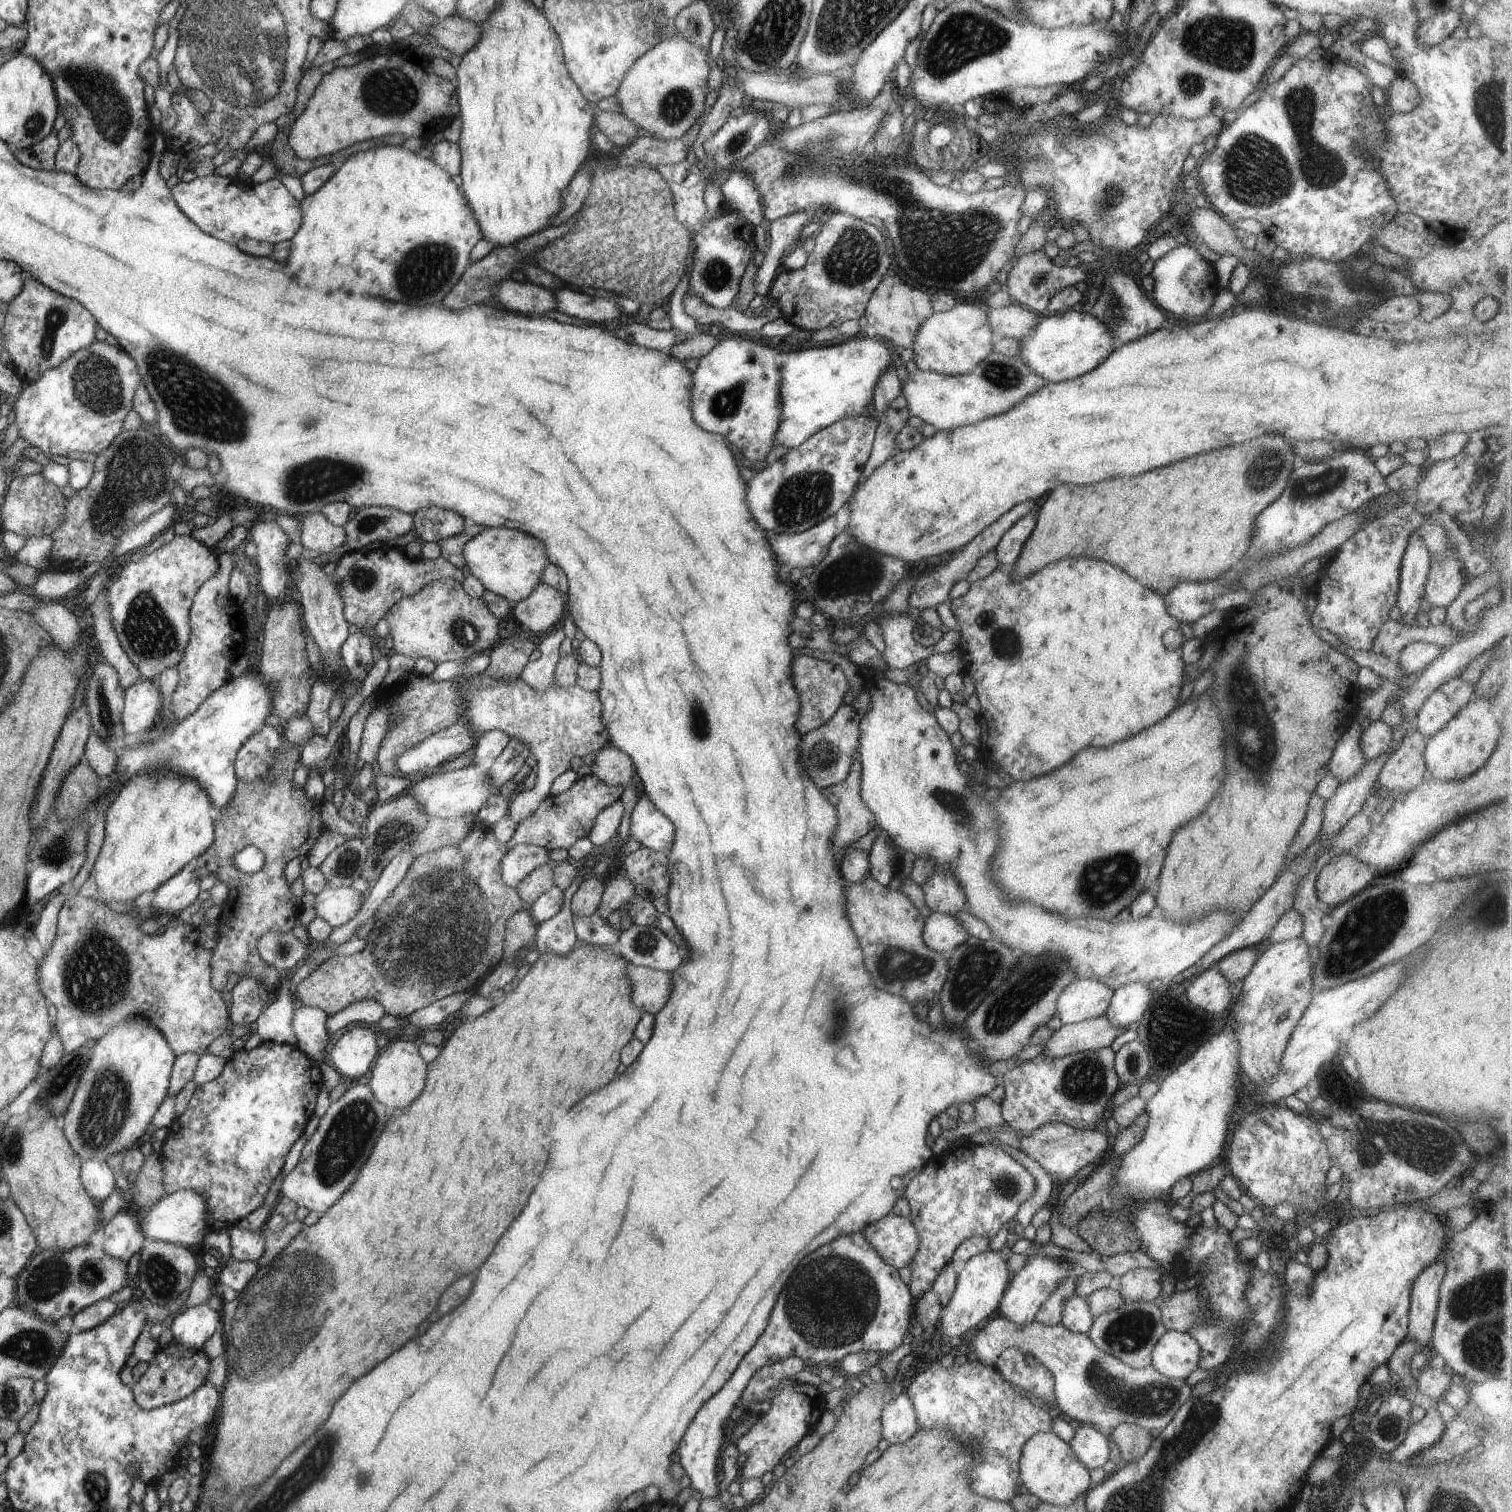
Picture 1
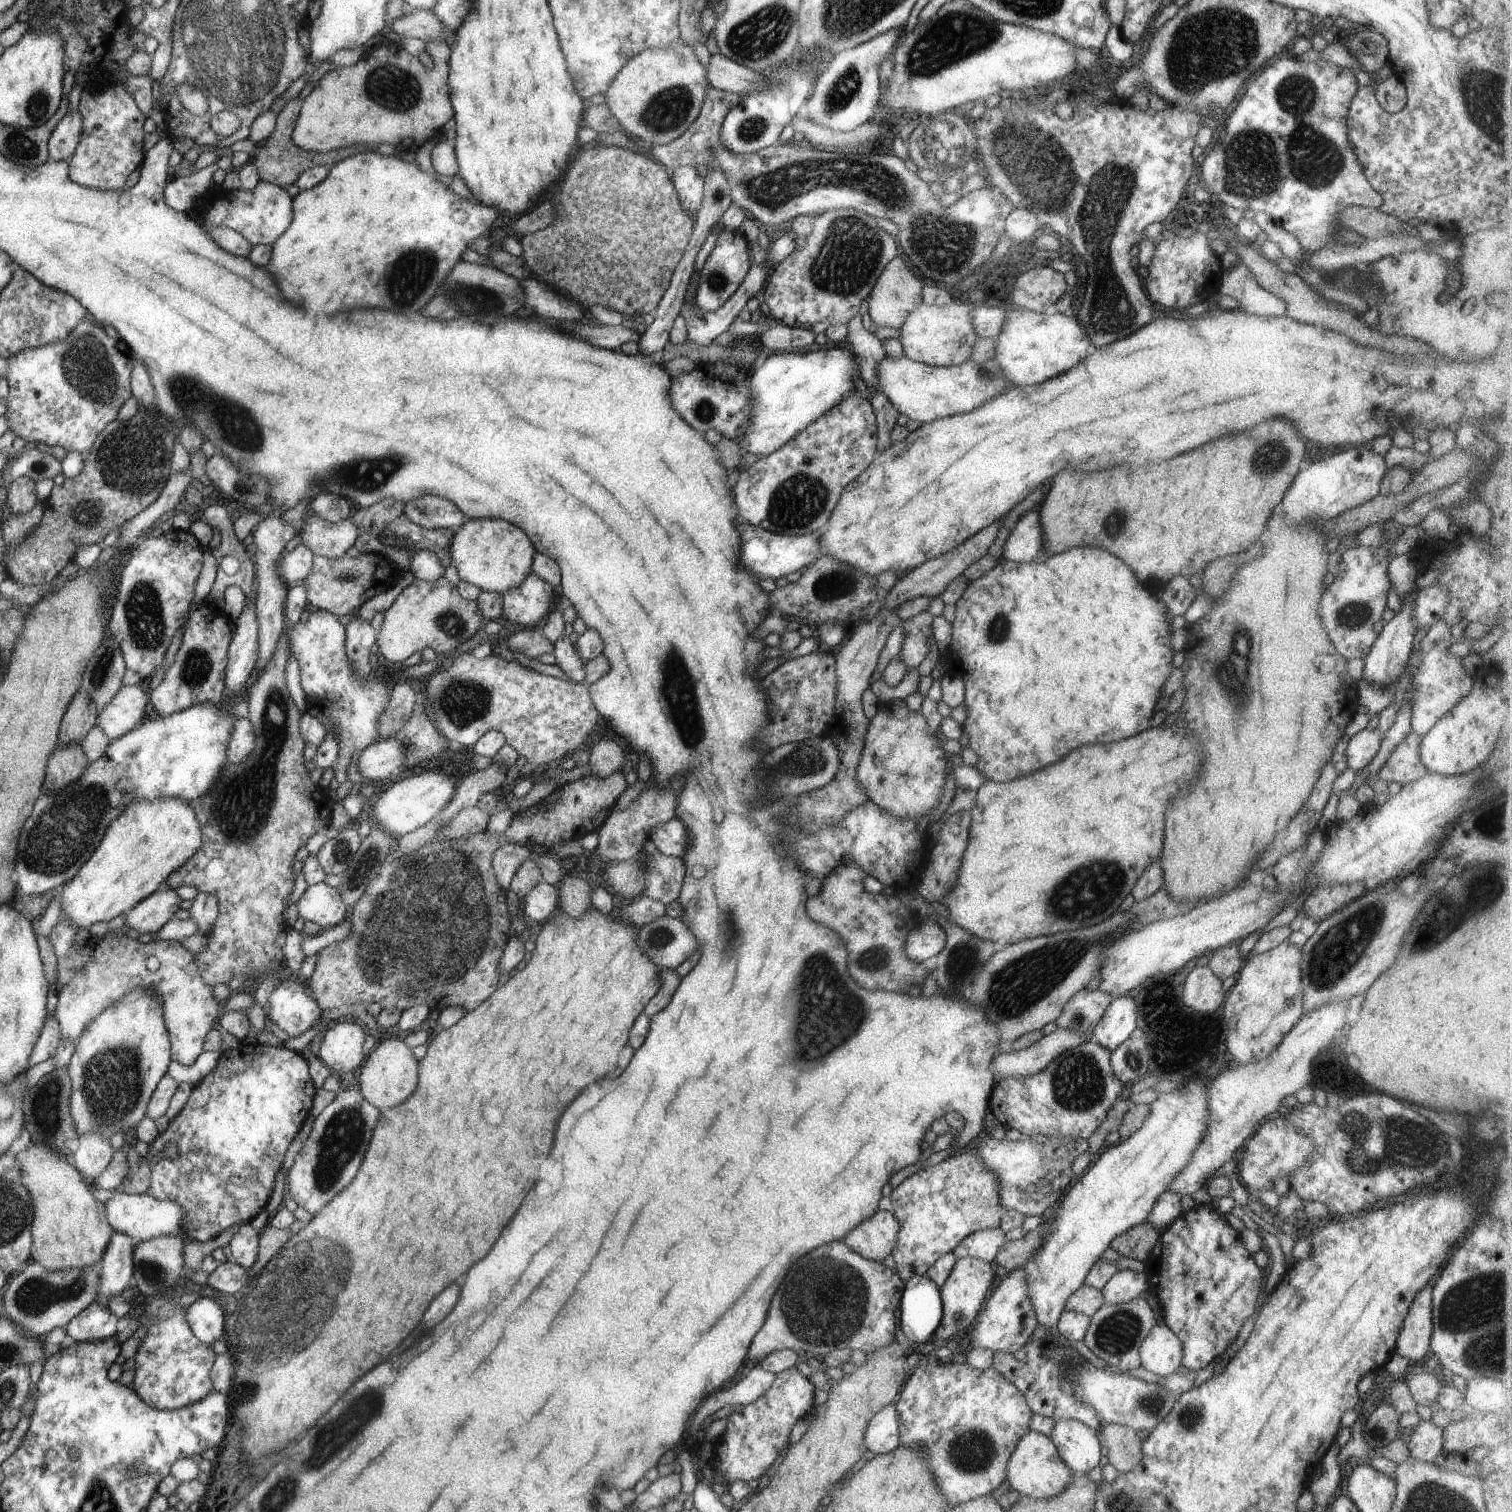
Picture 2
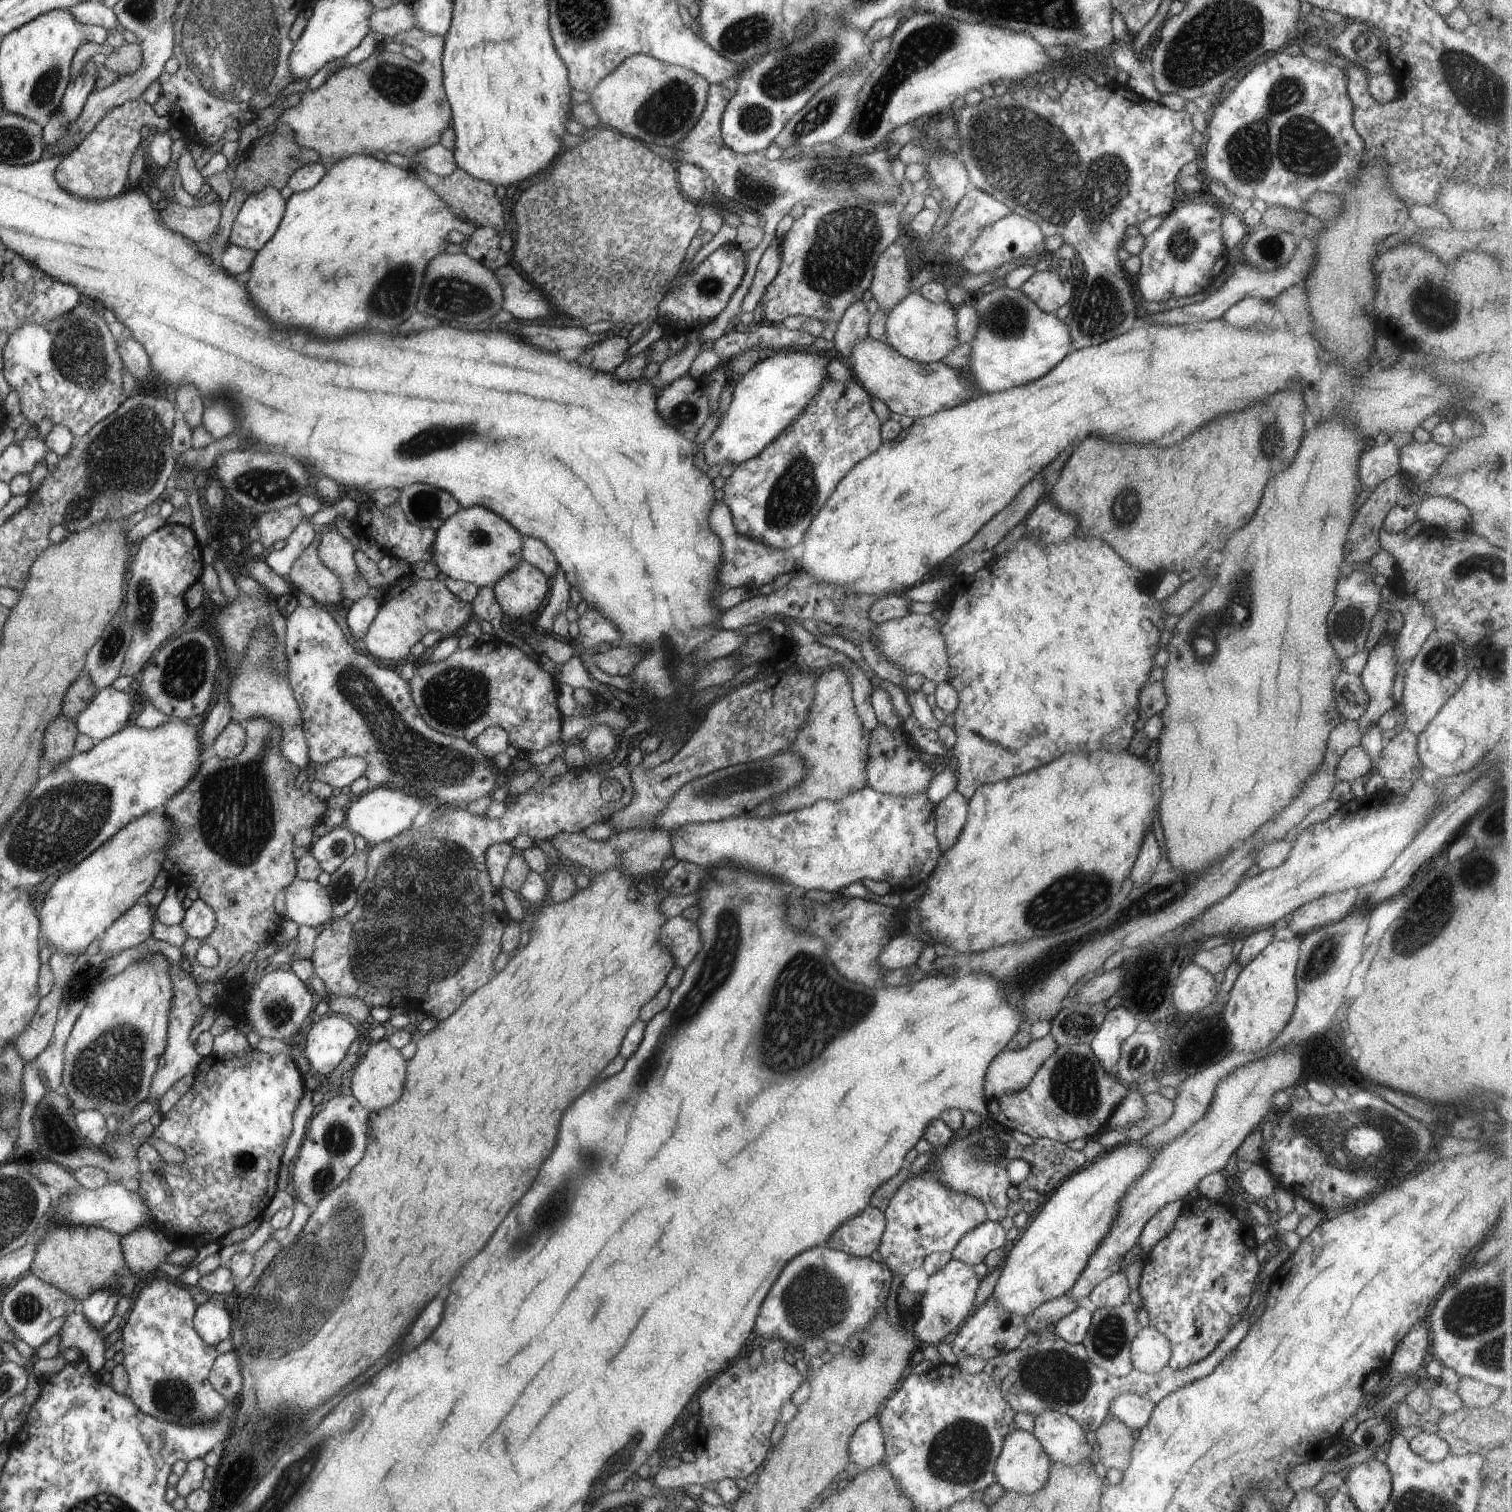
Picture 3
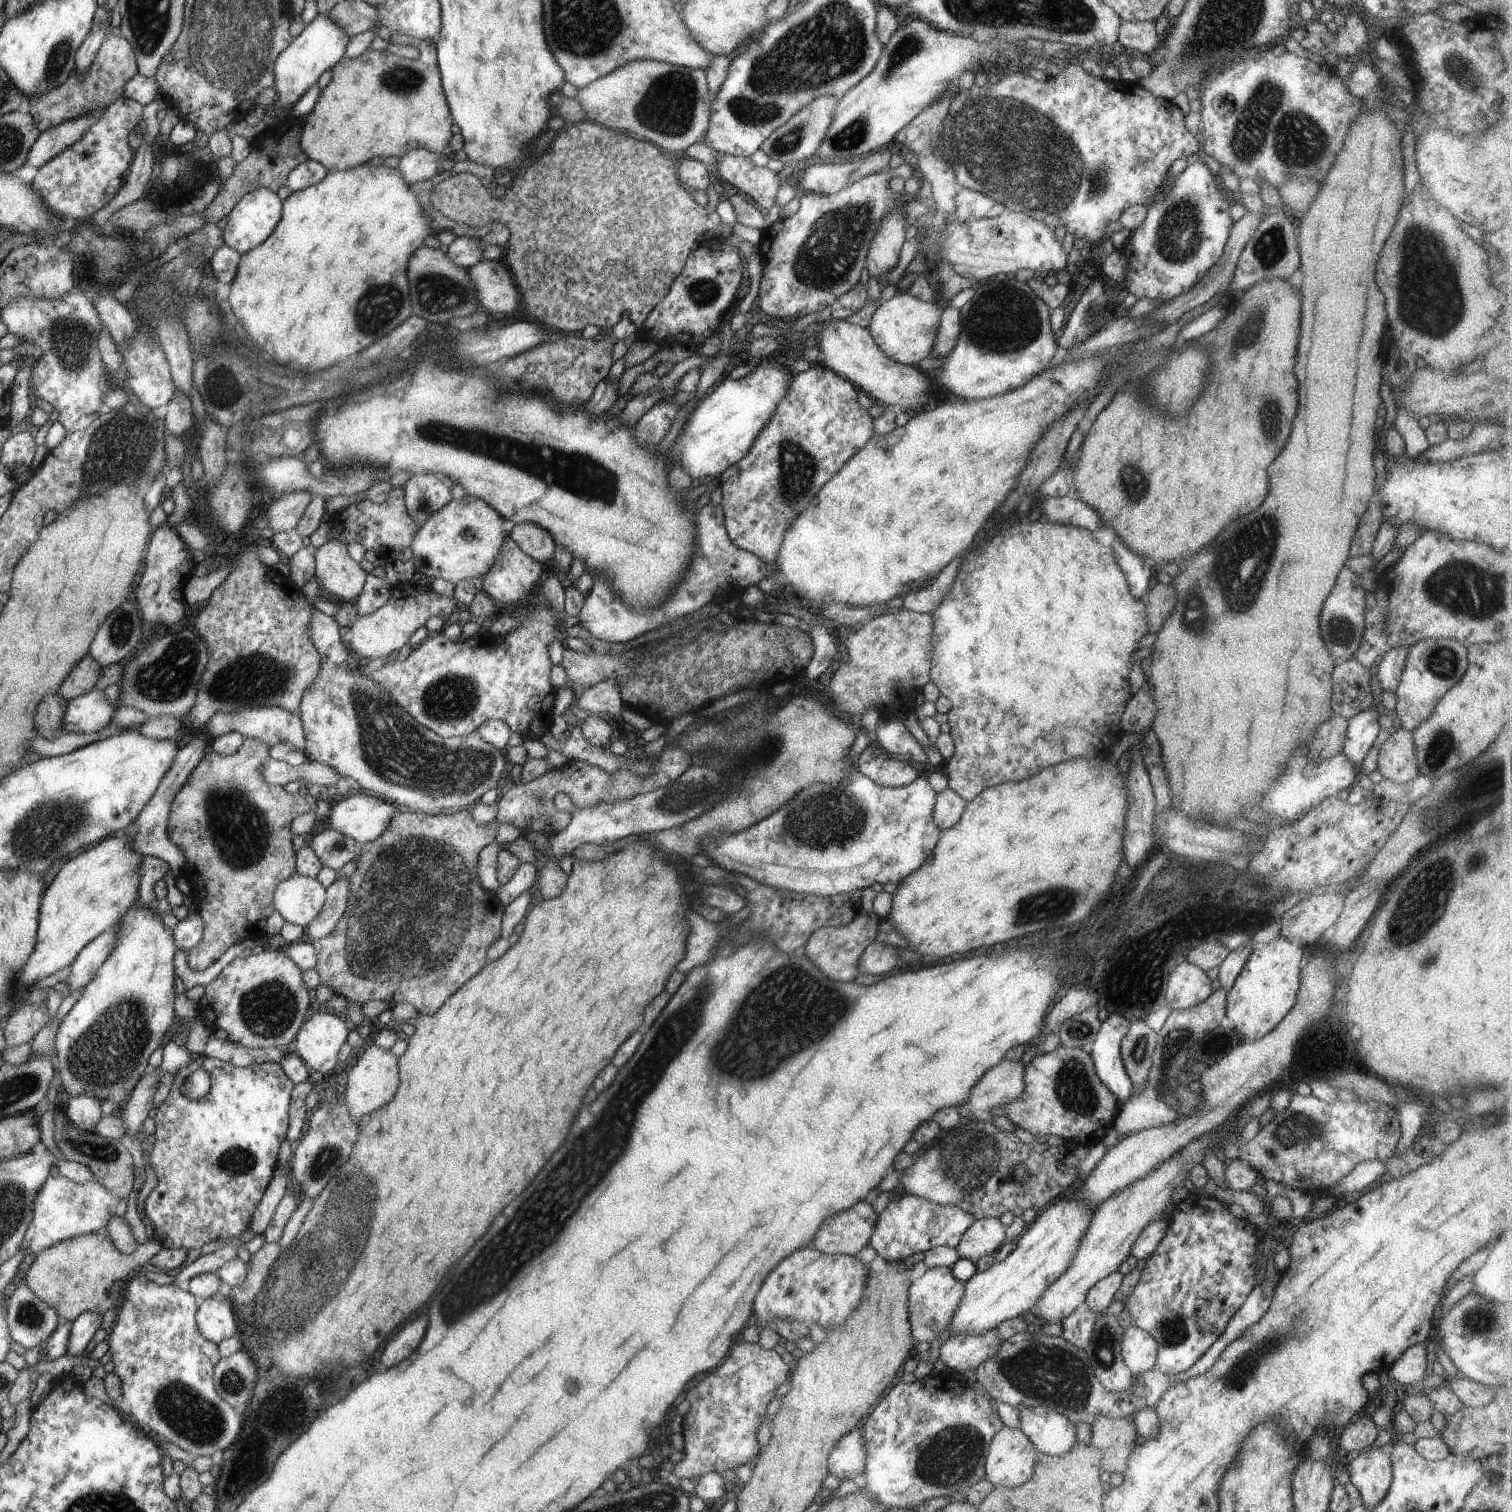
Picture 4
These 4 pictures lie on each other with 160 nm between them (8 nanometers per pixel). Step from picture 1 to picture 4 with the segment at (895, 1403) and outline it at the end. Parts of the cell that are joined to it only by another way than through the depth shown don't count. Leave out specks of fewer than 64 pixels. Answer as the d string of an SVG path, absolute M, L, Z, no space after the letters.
M862 1425L843 1436L829 1454L829 1472L842 1481L854 1480L865 1474L867 1466L867 1448L863 1437Z

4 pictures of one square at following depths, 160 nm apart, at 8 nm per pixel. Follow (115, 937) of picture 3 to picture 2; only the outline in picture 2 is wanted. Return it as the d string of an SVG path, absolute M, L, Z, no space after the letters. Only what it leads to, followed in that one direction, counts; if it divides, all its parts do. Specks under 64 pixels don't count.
M175 888L159 890L129 910L124 929L134 928L141 934L158 932L181 909L182 900Z

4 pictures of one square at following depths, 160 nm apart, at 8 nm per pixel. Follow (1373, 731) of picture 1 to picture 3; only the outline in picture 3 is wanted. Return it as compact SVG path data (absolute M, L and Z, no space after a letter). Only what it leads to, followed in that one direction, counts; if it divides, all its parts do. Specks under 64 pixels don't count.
M1356 744L1350 750L1346 750L1338 760L1335 773L1336 782L1348 781L1352 784L1359 777L1367 778L1375 769L1374 763L1361 744Z

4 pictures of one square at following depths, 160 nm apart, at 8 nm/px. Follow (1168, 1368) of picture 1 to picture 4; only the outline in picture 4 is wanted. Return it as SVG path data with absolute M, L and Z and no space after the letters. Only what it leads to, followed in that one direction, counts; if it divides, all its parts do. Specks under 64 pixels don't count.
M1132 1324L1123 1330L1121 1355L1134 1375L1154 1368L1157 1363L1157 1348L1158 1343L1145 1330Z

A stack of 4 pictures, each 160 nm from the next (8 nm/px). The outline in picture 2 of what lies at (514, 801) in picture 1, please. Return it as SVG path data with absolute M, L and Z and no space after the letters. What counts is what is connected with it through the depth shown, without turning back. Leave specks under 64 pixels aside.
M501 651L483 659L477 659L469 653L456 655L451 662L424 681L427 687L427 715L446 739L454 745L470 748L489 731L501 731L509 738L507 744L536 766L550 764L552 760L562 760L566 758L566 752L574 752L576 748L580 748L594 732L598 716L601 715L596 712L597 708L590 699L587 683L538 673Z

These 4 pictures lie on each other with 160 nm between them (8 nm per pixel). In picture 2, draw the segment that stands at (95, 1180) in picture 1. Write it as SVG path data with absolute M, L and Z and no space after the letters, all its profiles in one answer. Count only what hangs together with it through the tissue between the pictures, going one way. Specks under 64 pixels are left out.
M94 1130L80 1135L79 1147L73 1153L73 1165L86 1181L95 1179L101 1172L104 1172L115 1153L110 1139L101 1137L97 1132L98 1130Z

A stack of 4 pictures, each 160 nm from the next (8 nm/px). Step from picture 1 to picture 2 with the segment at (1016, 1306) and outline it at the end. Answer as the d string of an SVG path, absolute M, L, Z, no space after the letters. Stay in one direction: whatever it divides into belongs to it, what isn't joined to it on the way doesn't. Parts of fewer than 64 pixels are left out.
M1014 1269L1009 1271L1004 1280L1000 1280L996 1290L992 1290L992 1296L986 1300L984 1310L975 1318L969 1335L973 1348L982 1347L994 1352L1013 1353L1029 1341L1036 1326L1038 1320L1029 1297L1025 1270Z

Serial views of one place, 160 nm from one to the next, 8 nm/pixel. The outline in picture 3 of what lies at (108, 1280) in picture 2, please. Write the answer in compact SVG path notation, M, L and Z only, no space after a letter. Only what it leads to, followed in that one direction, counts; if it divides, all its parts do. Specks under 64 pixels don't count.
M104 1288L104 1290L94 1290L94 1294L86 1296L81 1300L79 1310L82 1316L92 1324L96 1330L102 1331L104 1326L111 1320L114 1310L123 1294Z

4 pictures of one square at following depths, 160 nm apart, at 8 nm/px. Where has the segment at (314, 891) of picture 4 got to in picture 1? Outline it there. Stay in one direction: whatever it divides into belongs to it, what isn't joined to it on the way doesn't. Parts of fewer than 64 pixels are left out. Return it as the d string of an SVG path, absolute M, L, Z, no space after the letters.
M328 884L315 894L315 911L330 926L339 927L352 921L362 909L362 894L350 887L335 889Z

